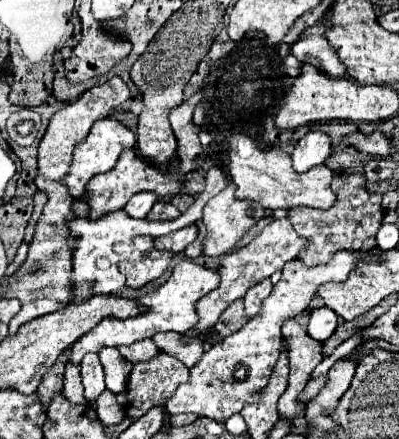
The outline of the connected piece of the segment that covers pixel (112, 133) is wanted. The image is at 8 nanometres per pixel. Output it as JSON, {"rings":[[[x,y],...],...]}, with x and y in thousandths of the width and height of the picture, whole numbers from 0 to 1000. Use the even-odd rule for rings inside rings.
{"rings":[[[258,269],[258,273],[243,273],[223,301],[223,310],[208,319],[208,328],[193,333],[188,342],[188,355],[183,355],[183,378],[178,378],[178,392],[168,396],[163,415],[173,424],[173,437],[188,446],[203,446],[213,419],[223,405],[233,405],[238,396],[248,392],[263,392],[273,383],[288,378],[298,351],[308,337],[323,337],[323,333],[338,333],[338,305],[313,292],[303,278],[293,273],[278,273],[278,269]]]}

